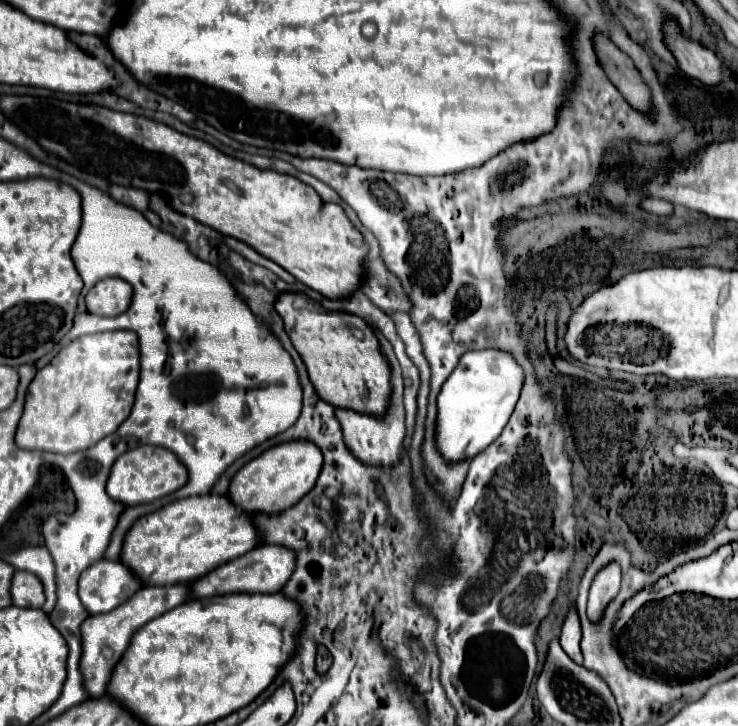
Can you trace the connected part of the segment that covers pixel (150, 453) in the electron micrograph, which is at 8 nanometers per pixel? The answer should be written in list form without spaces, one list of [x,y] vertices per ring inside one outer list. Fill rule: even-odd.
[[[137,446],[123,456],[117,458],[117,462],[111,468],[111,476],[107,482],[107,492],[113,500],[119,500],[127,506],[153,502],[155,498],[167,496],[177,492],[187,484],[187,468],[183,462],[167,448],[161,446]]]

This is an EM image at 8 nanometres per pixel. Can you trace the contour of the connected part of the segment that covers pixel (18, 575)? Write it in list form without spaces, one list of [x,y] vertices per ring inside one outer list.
[[[15,572],[13,584],[11,584],[11,596],[13,596],[15,606],[41,608],[45,602],[43,584],[31,572]]]

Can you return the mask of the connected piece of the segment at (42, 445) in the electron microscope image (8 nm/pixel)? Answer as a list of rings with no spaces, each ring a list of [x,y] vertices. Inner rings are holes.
[[[131,330],[73,340],[29,384],[15,444],[25,450],[71,454],[113,434],[131,414],[139,384],[139,342]]]

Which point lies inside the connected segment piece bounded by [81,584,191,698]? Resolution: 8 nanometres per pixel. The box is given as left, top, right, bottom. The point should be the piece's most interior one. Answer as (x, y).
(106, 636)

